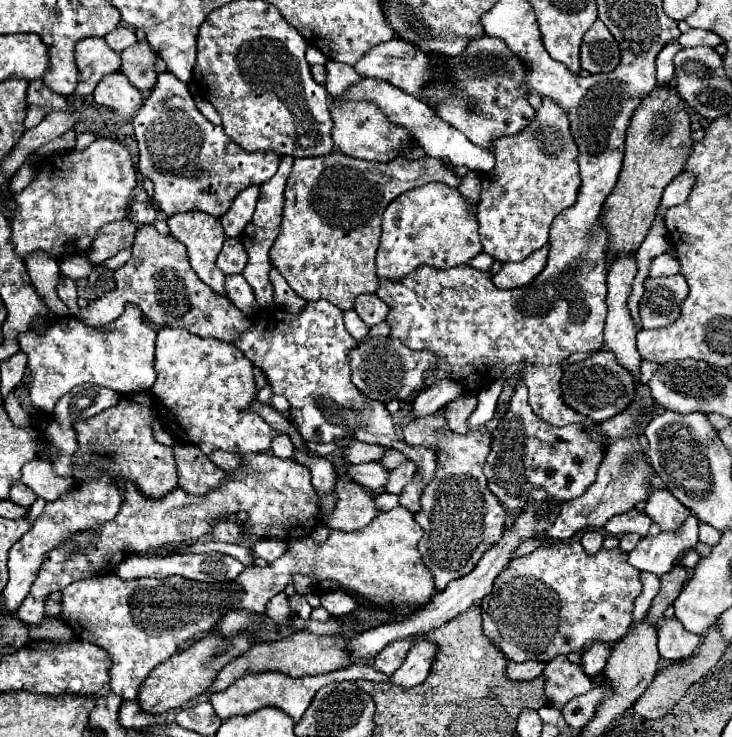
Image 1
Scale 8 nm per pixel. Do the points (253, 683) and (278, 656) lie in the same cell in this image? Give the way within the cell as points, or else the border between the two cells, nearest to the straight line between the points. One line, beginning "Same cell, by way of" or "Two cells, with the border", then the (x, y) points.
Two cells, with the border (208, 694), (225, 690), (246, 674), (274, 671), (291, 677), (304, 677), (335, 672), (336, 670), (347, 668), (353, 663)

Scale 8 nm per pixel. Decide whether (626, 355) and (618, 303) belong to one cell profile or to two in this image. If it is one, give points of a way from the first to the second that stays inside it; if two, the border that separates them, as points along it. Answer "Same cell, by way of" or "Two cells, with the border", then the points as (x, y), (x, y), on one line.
Same cell, by way of (624, 329)

